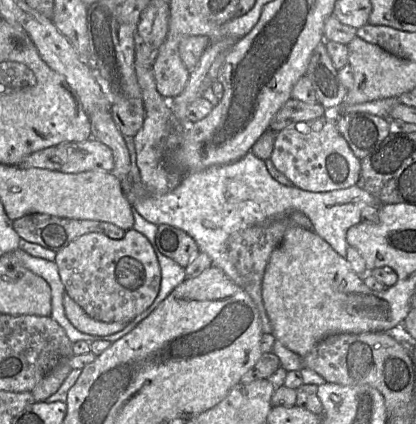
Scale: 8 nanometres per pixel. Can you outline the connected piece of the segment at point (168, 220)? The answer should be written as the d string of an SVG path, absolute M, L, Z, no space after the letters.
M252 152L233 163L185 174L178 187L163 195L147 193L137 164L131 164L130 182L132 186L128 193L128 201L139 214L153 224L168 224L189 234L200 252L210 257L212 265L220 268L249 294L258 309L262 332L272 334L272 325L263 303L262 282L252 282L238 273L228 256L229 237L250 226L287 217L287 213L299 211L310 219L314 232L337 254L345 257L348 247L347 230L360 223L360 214L365 206L381 205L373 195L358 185L328 192L310 192L295 186L286 187L270 176L265 161L257 158Z

